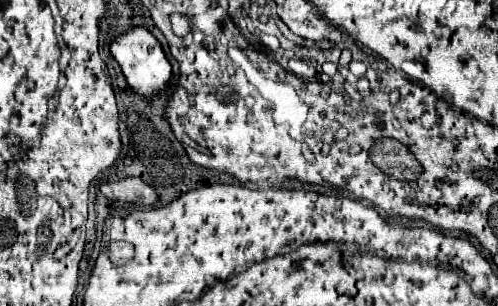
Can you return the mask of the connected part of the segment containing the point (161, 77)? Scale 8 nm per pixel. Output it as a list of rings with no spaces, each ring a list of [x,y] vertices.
[[[131,27],[123,35],[111,41],[109,45],[113,57],[119,61],[123,75],[129,83],[129,87],[139,93],[141,97],[153,97],[161,89],[165,89],[167,81],[171,79],[171,65],[161,49],[161,43],[145,29],[145,27]]]

